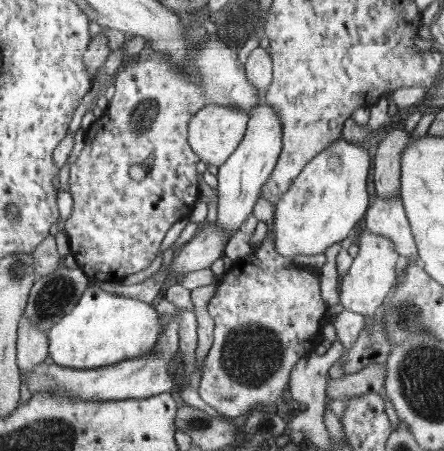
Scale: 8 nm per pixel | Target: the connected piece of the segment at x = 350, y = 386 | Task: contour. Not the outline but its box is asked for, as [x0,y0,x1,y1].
[327,363,386,401]

